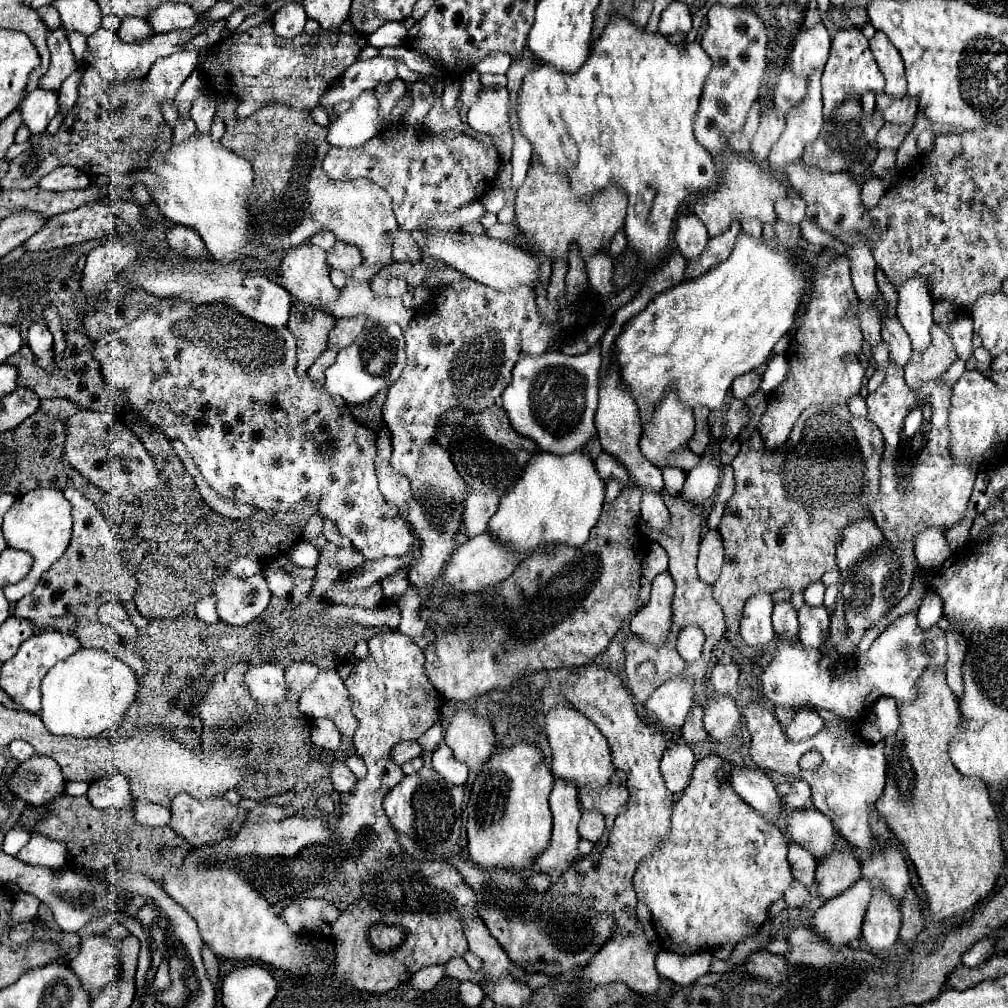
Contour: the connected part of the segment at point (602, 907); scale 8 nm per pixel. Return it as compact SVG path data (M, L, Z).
M604 667L580 669L572 673L560 685L560 689L564 697L588 719L592 719L606 735L614 767L628 775L626 785L630 791L630 799L614 821L606 849L602 853L594 853L576 861L570 871L562 875L560 883L556 883L556 895L574 897L574 901L578 899L578 903L596 911L610 911L620 921L634 909L632 875L636 871L636 865L644 857L650 857L670 831L672 793L668 791L660 775L660 759L666 749L664 735L658 727L652 727L638 717L632 697L626 691L622 679Z

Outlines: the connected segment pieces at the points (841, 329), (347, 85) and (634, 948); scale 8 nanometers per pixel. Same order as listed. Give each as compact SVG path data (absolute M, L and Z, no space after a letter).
M822 251L814 263L814 291L808 303L808 311L804 323L798 327L790 347L786 351L786 359L790 363L790 373L784 383L776 387L768 397L766 413L758 423L758 431L764 439L768 451L776 451L788 439L796 419L810 405L822 403L838 403L846 405L846 401L856 395L864 381L864 367L858 361L850 361L848 355L860 355L862 349L862 331L856 317L858 297L850 279L850 263L846 255L836 255L834 251Z
M374 57L366 61L356 61L348 71L334 83L320 99L319 104L328 108L340 101L356 99L364 89L374 89L378 83L390 83L396 79L396 61L388 57Z
M638 922L635 934L641 935L624 935L624 937L612 937L600 951L598 955L588 963L586 977L598 985L598 983L612 983L612 981L622 981L626 983L632 991L640 995L656 995L660 987L660 977L656 971L656 955L660 949L650 947L650 941L644 935L644 927Z

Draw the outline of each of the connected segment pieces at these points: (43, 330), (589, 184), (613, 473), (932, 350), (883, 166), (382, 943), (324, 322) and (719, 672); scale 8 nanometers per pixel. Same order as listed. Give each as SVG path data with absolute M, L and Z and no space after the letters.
M32 323L28 329L28 347L32 347L38 357L40 367L52 367L52 333L46 323Z
M610 15L604 33L598 37L598 41L594 41L594 45L592 45L592 49L590 49L588 61L586 61L576 73L564 73L564 71L554 69L550 63L540 63L540 61L536 61L534 67L532 67L532 69L528 71L528 75L524 77L522 87L520 87L520 91L518 91L518 107L516 107L518 125L520 125L522 135L532 143L532 147L534 147L534 157L536 157L544 167L548 167L550 171L562 171L562 173L566 173L566 175L570 177L572 191L574 191L576 195L590 195L590 193L600 191L600 189L604 189L604 187L608 187L608 185L620 185L620 187L628 193L626 239L628 239L630 245L632 245L636 251L640 251L646 259L660 257L660 255L666 251L666 247L668 247L668 243L670 243L672 221L674 221L674 215L676 215L676 209L680 207L680 203L682 203L690 193L702 191L702 189L706 189L706 187L708 187L708 189L714 187L714 179L718 181L718 177L716 177L716 167L714 167L712 157L708 155L708 151L704 151L704 147L700 147L700 143L696 141L694 131L692 131L694 115L696 115L696 109L698 109L698 99L700 99L702 85L704 85L704 79L706 79L710 67L712 67L712 59L708 59L706 51L700 47L698 41L688 43L688 47L678 47L678 45L672 45L664 35L642 31L642 29L638 29L632 21L620 19L620 15Z
M602 451L594 463L596 463L596 469L598 469L598 473L600 473L600 477L602 477L604 481L608 481L610 477L614 477L614 479L622 481L624 487L630 483L630 475L628 475L628 471L624 469L624 465L620 465L620 461L618 461L616 457L612 457L610 453Z
M934 325L932 327L932 343L928 349L920 353L912 353L910 361L904 367L904 379L906 385L916 389L924 381L934 379L942 375L956 359L956 351L950 339L950 327L948 325Z
M880 149L878 151L878 159L872 165L874 175L882 175L886 169L896 165L896 151L894 149Z
M376 925L370 931L370 941L376 947L376 951L392 951L400 943L404 943L404 931L402 931L402 927Z
M292 303L288 329L298 341L298 367L296 371L304 375L316 357L328 347L328 333L336 325L336 319L316 307L304 303Z
M736 663L716 665L710 673L710 681L714 685L714 691L718 695L726 695L738 683L738 675L740 675L740 669Z

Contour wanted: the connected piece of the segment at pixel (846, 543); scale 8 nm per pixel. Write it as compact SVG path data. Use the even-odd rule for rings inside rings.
M860 517L858 521L850 523L842 529L840 537L842 539L836 545L836 559L840 571L844 571L860 555L868 553L872 547L878 547L884 541L882 531L876 527L872 517Z

